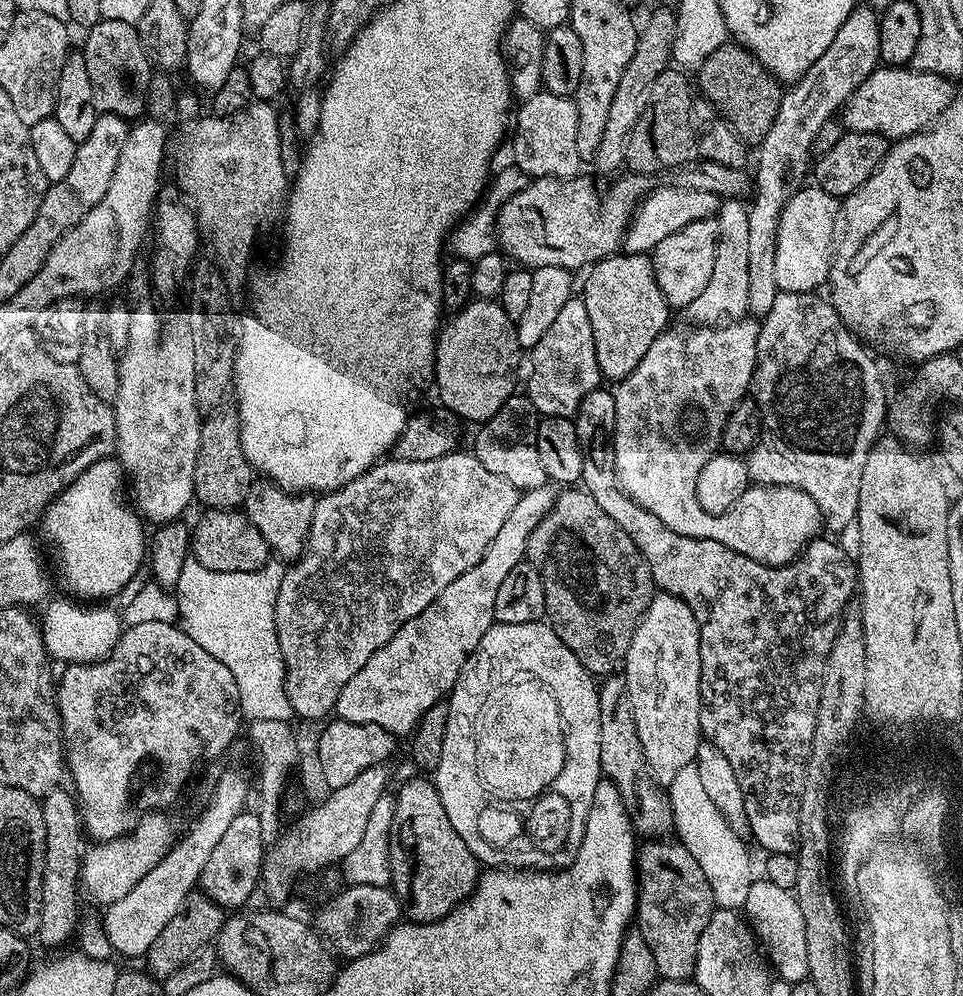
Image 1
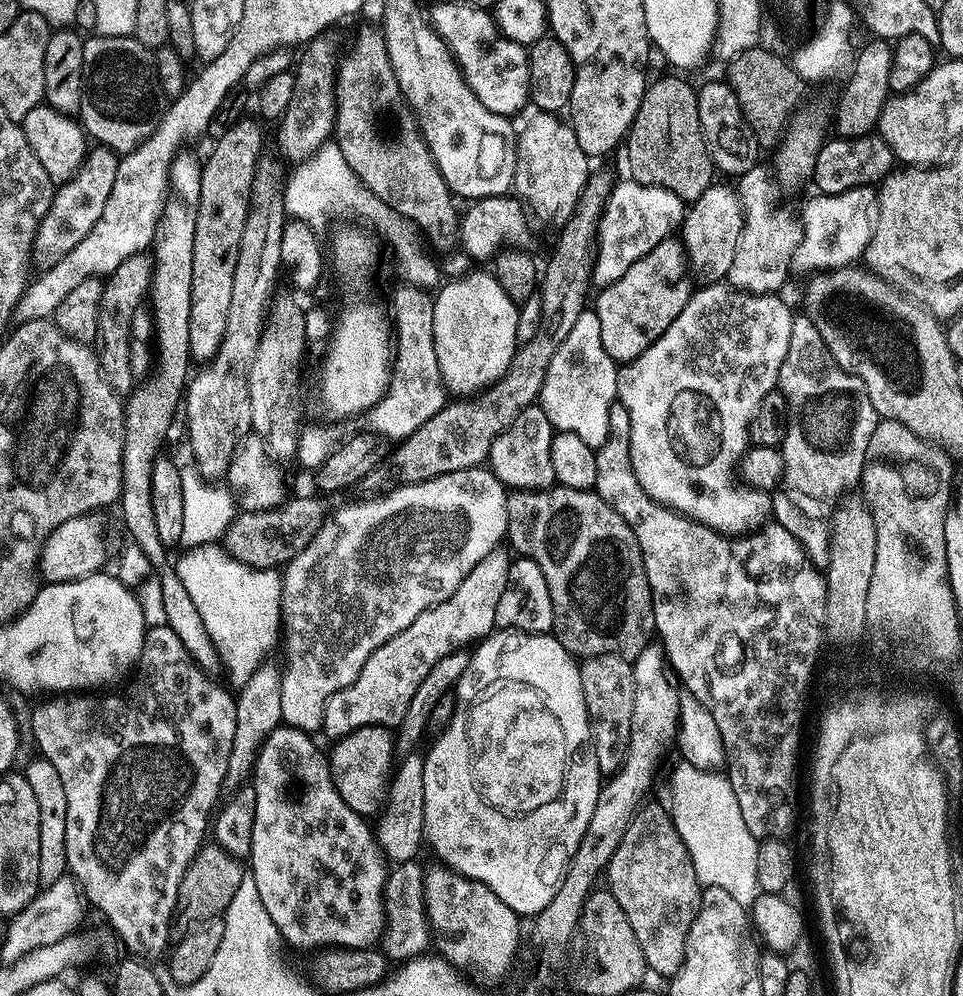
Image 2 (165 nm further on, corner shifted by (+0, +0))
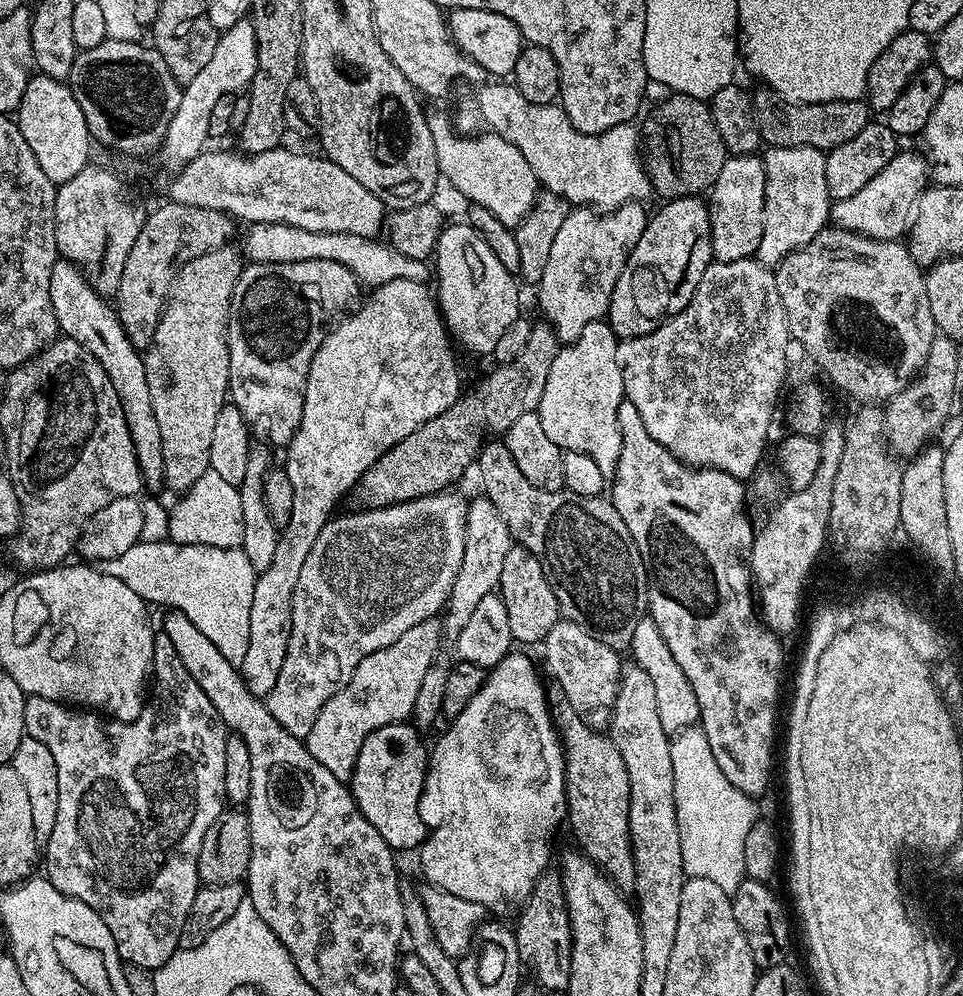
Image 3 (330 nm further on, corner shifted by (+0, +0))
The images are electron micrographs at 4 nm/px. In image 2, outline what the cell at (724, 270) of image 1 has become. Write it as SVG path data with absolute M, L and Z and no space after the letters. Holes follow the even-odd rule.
M757 162L738 177L740 201L744 206L744 225L734 250L734 263L726 277L727 283L733 288L741 288L744 292L776 294L787 282L788 271L793 271L792 259L798 250L798 242L802 242L804 225L801 217L797 213L795 216L784 205L779 187L781 185L773 169L768 164L764 165L764 162Z

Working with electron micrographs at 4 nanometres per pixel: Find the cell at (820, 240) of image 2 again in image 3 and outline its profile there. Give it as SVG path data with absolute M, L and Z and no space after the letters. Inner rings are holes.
M897 151L886 170L882 170L882 174L874 174L858 194L850 194L850 198L842 198L831 205L831 223L875 240L900 240L909 231L916 201L929 180L930 169L923 155Z

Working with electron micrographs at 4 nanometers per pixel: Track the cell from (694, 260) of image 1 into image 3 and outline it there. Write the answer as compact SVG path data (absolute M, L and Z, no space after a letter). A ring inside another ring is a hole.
M756 154L729 155L706 203L710 214L713 261L721 264L755 257L758 242L762 242L762 218L766 206L766 170L763 159Z

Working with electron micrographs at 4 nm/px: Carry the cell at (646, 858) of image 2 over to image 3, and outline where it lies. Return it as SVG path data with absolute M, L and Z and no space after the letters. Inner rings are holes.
M552 686L546 692L552 719L564 746L564 779L568 790L567 827L572 827L576 835L579 851L587 856L617 888L632 890L636 887L636 863L632 853L632 835L628 829L628 803L630 802L630 778L626 762L622 762L622 754L616 745L603 731L592 728L570 706L566 694L559 687Z

